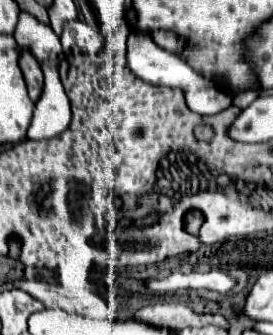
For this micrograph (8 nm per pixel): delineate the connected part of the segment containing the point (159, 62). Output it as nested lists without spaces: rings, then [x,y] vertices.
[[[132,31],[127,39],[127,65],[129,69],[139,77],[145,79],[149,83],[155,85],[167,85],[167,87],[179,87],[185,93],[185,101],[187,107],[199,115],[215,115],[221,109],[229,107],[229,95],[223,93],[213,81],[203,79],[201,75],[197,75],[195,71],[191,71],[191,67],[187,67],[187,63],[183,63],[183,59],[179,59],[175,53],[169,53],[161,47],[157,47],[149,33],[141,31]]]

